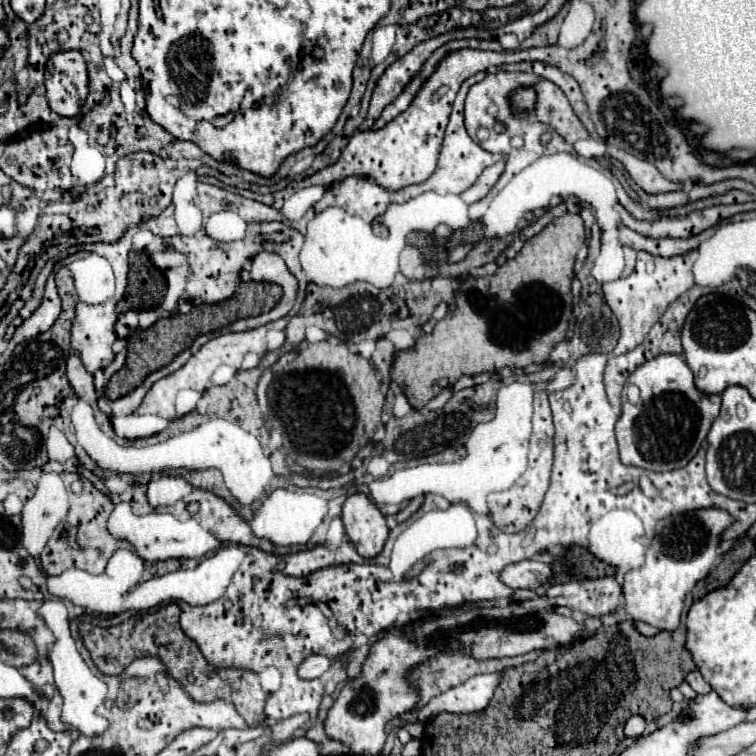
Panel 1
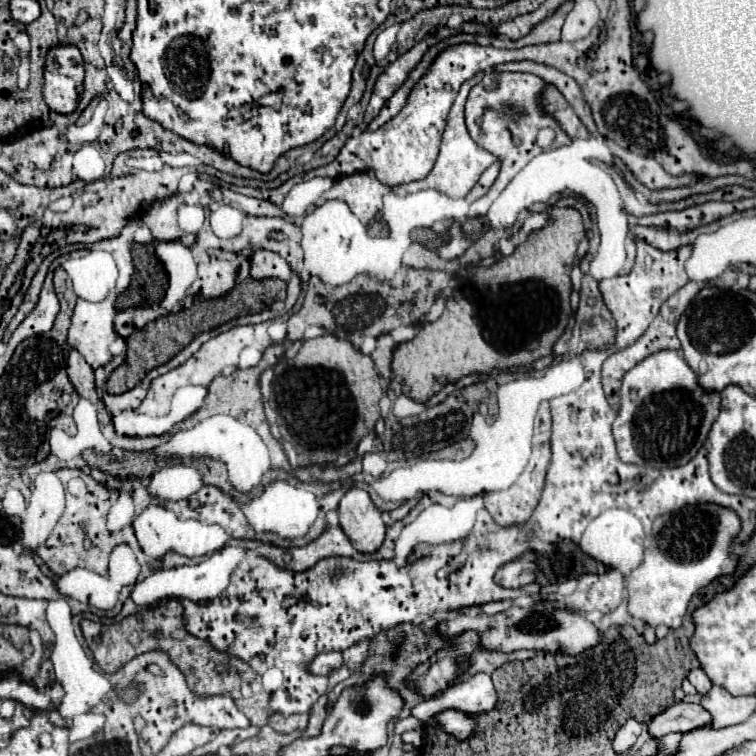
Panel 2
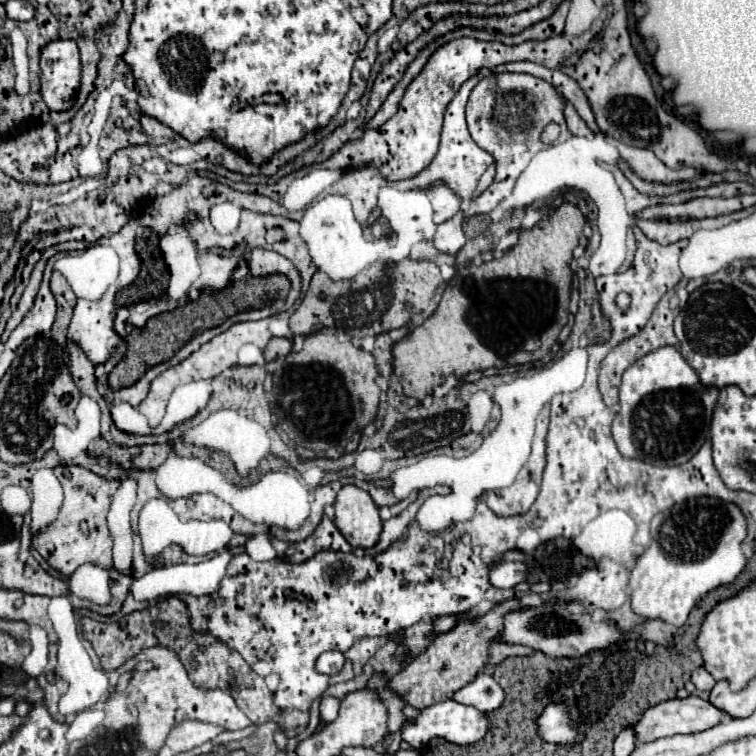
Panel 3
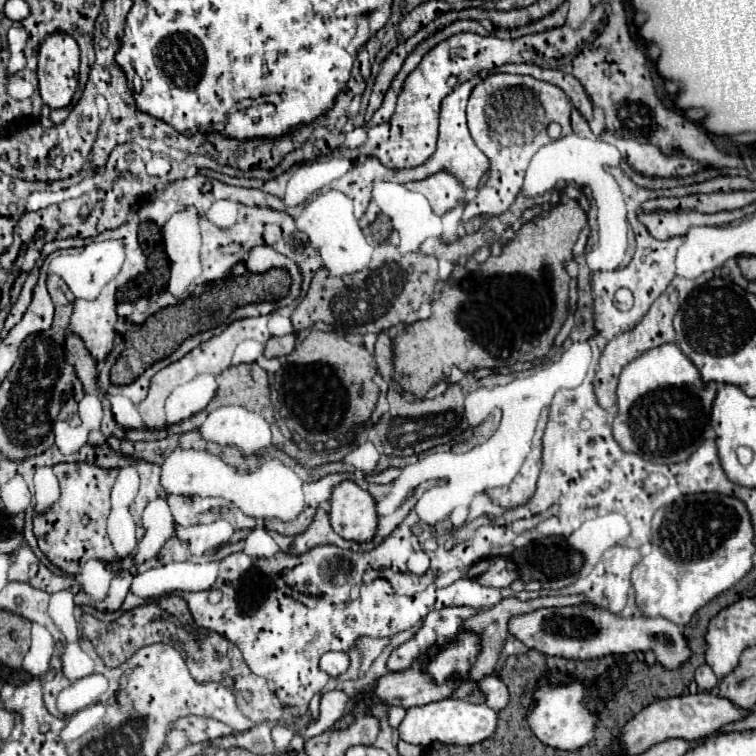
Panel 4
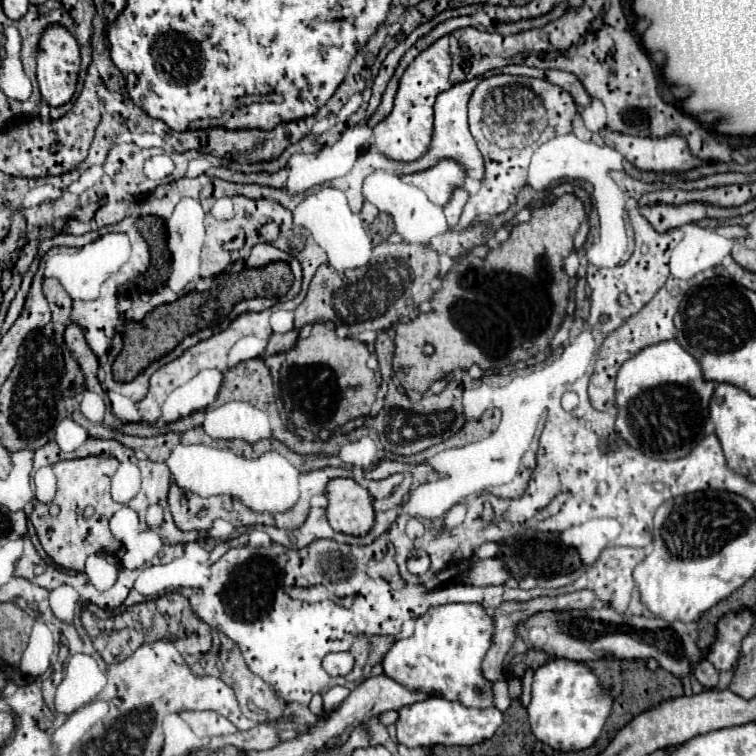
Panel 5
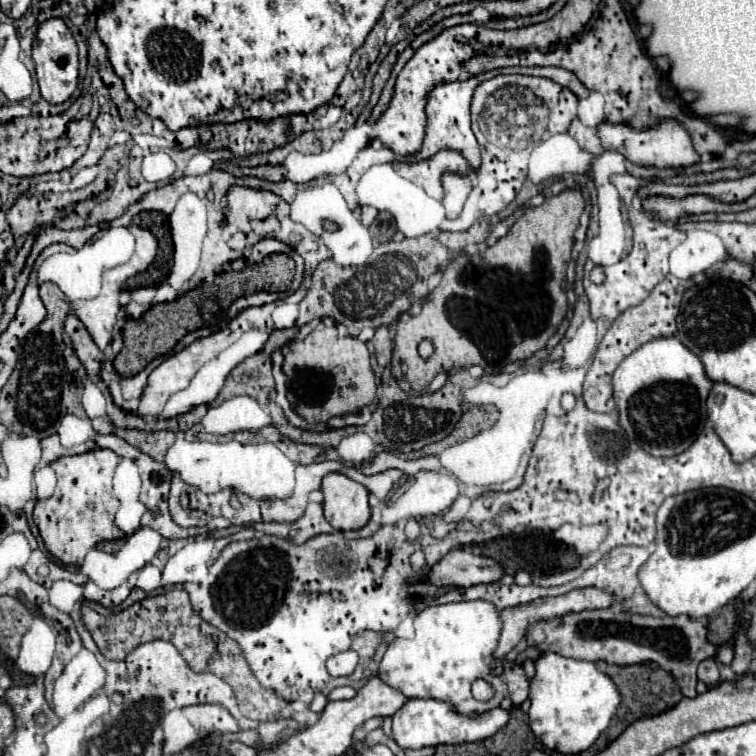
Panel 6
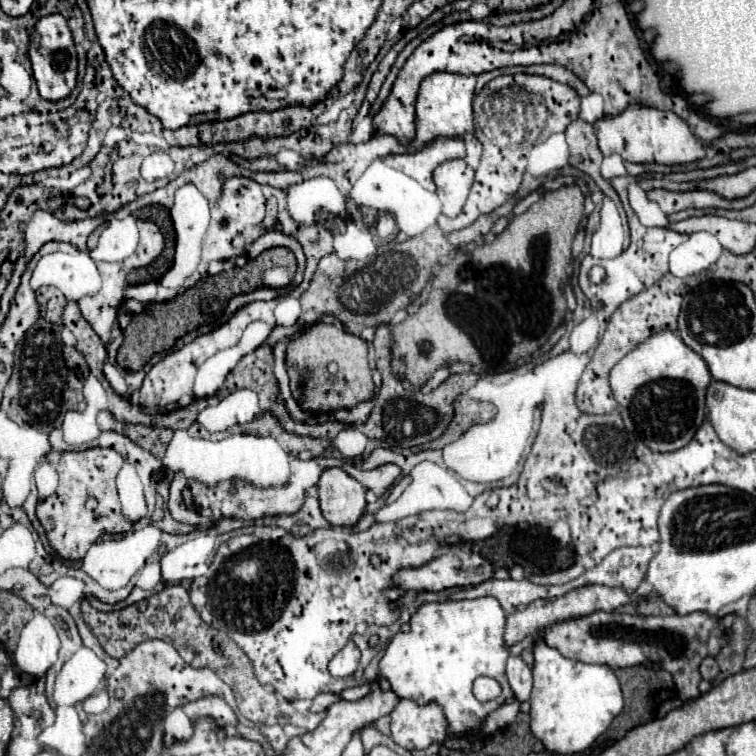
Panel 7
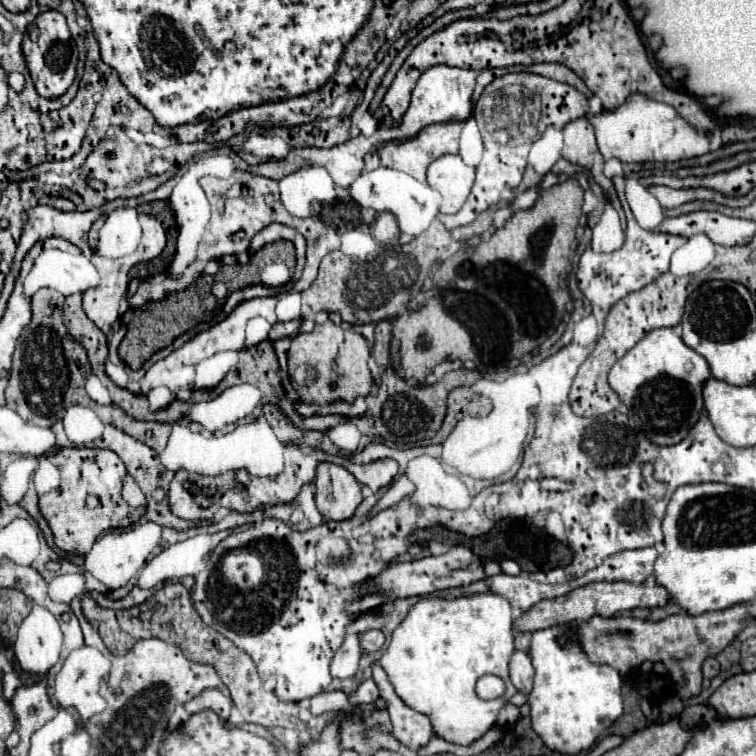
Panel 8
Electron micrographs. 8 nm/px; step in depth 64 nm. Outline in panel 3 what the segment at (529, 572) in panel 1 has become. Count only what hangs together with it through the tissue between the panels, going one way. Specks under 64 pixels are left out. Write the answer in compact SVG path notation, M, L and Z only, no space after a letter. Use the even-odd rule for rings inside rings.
M500 562L490 572L490 582L496 588L514 588L528 576L528 566L524 562Z

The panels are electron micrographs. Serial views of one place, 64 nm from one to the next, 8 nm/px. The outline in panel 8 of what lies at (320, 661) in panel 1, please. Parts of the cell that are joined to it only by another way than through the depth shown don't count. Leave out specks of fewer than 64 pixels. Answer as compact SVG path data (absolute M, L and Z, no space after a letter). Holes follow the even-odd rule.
M348 634L344 644L340 646L340 650L334 654L332 662L330 662L330 674L334 678L352 678L358 670L360 664L360 642L356 634Z

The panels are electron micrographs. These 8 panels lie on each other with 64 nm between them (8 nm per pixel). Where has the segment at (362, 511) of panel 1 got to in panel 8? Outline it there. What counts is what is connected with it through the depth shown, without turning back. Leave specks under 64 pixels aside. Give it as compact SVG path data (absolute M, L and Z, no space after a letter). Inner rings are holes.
M322 462L316 470L316 506L326 520L350 520L362 502L362 486L342 466Z

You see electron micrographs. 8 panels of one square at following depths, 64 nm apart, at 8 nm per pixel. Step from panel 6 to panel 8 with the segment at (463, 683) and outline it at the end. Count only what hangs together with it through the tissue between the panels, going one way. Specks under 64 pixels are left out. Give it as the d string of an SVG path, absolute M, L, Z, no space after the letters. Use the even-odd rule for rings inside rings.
M486 592L486 594L476 594L458 600L422 598L408 612L406 620L394 630L392 640L380 658L380 666L388 674L396 694L410 708L430 716L436 736L456 744L470 744L480 736L484 736L496 724L500 708L516 694L516 688L508 678L508 660L512 654L514 654L514 632L512 632L510 604L506 598ZM484 674L494 674L504 680L506 684L504 696L496 700L482 700L476 696L474 684Z

